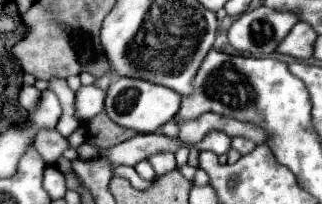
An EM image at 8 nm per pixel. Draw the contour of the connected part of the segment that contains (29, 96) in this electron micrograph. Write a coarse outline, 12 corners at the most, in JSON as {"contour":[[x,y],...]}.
{"contour":[[22,87],[20,105],[31,112],[38,105],[40,91]]}

